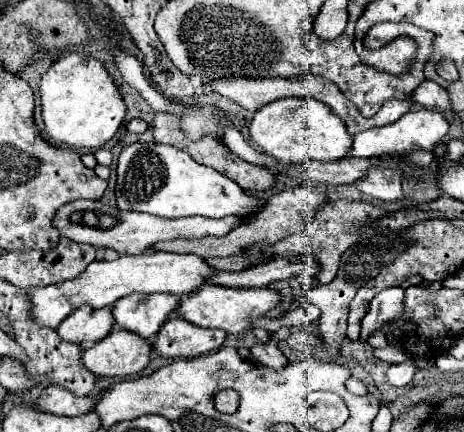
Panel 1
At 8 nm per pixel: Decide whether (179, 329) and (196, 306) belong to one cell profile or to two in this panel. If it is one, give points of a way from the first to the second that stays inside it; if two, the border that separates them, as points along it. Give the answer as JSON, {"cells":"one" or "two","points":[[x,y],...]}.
{"cells":"two","points":[[175,314],[196,326],[220,329],[227,333],[227,335]]}

